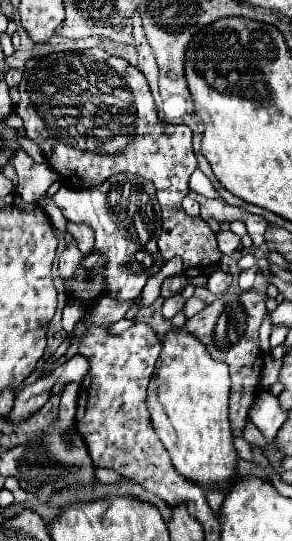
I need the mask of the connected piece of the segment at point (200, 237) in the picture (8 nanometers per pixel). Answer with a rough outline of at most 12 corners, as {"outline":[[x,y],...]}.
{"outline":[[102,49],[26,63],[16,113],[64,185],[154,183],[166,261],[220,263],[186,215],[192,131]]}

